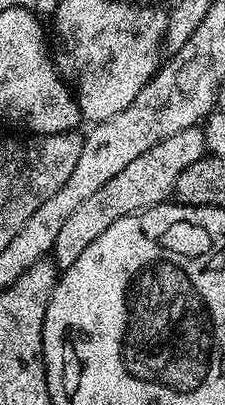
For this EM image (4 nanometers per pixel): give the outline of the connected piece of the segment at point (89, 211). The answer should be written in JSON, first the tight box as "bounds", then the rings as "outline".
{"bounds":[53,127,207,269],"outline":[[[202,127],[186,128],[181,130],[181,134],[172,134],[157,146],[149,146],[145,154],[140,154],[138,158],[133,158],[129,166],[122,168],[114,178],[109,178],[101,190],[95,191],[84,202],[77,211],[70,216],[63,225],[60,232],[57,233],[57,242],[53,249],[53,260],[60,269],[73,266],[77,258],[81,258],[84,250],[105,234],[117,218],[125,218],[134,212],[144,212],[146,208],[152,208],[158,204],[170,201],[172,199],[177,178],[181,178],[197,158],[201,158],[207,152],[207,143],[203,137]]]}

